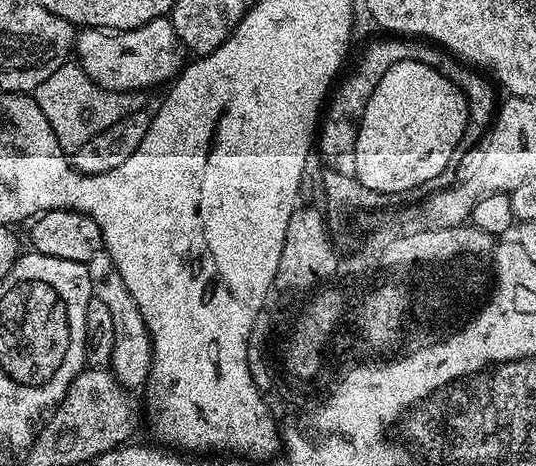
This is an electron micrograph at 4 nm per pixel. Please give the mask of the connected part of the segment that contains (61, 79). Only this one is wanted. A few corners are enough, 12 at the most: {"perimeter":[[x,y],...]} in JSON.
{"perimeter":[[81,66],[32,92],[60,148],[84,148],[147,95],[105,90]]}

